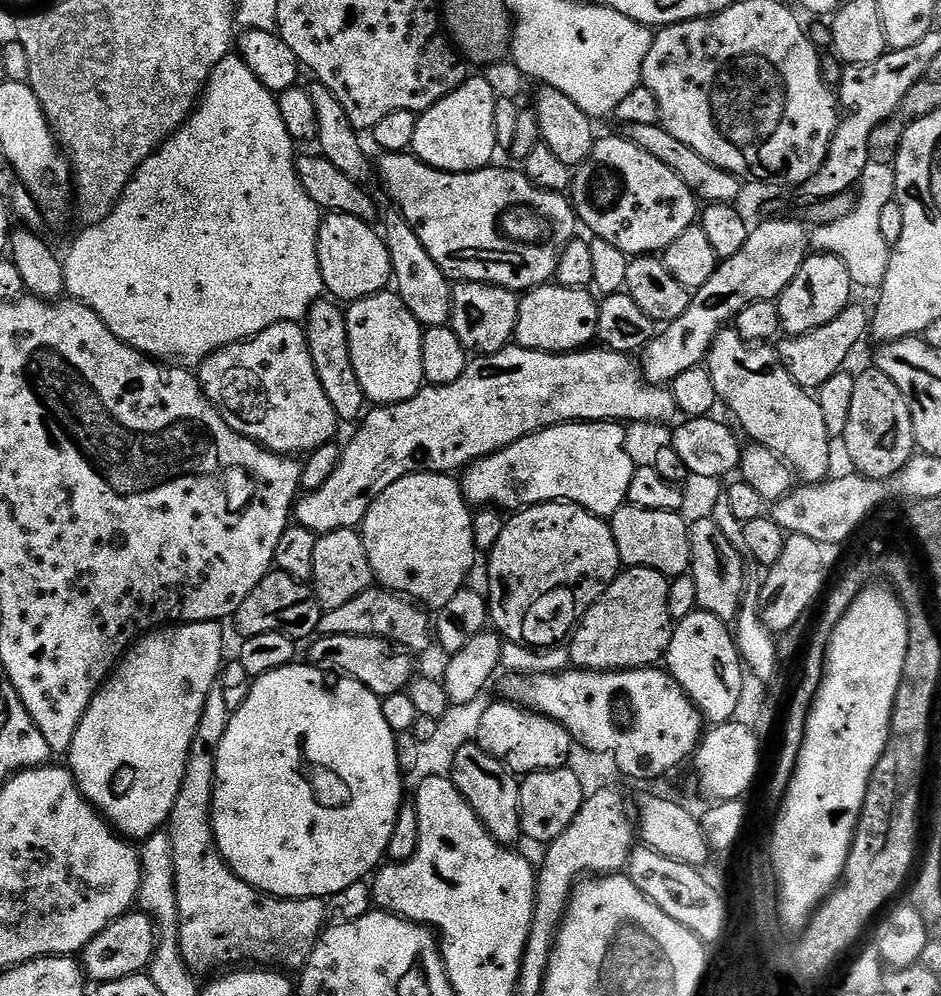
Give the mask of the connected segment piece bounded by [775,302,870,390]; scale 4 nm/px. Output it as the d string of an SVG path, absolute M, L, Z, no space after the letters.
M853 302L834 318L834 322L826 322L826 326L818 326L818 330L810 330L801 336L785 335L775 345L780 355L782 366L790 370L790 378L798 382L798 386L815 390L822 386L822 382L834 378L847 364L848 355L856 348L856 343L870 332L870 312L864 309L859 302Z

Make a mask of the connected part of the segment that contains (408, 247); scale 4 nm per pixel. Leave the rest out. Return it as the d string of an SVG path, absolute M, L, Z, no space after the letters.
M389 210L383 213L382 235L384 244L390 254L392 263L392 280L394 281L394 291L402 298L404 305L414 314L414 318L424 328L443 328L452 318L452 290L453 285L444 271L436 265L434 258L426 254L422 242L418 242L418 234L406 222L406 218L401 212Z

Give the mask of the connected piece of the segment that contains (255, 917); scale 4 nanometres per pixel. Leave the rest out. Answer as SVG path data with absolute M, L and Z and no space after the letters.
M219 686L212 688L210 694L206 694L206 706L202 706L202 718L198 722L198 730L194 734L194 742L190 746L190 754L186 762L182 786L178 790L178 798L174 798L174 810L170 814L166 825L168 837L174 846L174 878L176 879L176 897L178 898L178 910L180 911L180 949L182 950L182 958L186 962L186 966L194 974L212 972L215 968L224 970L229 966L267 966L272 970L287 970L286 968L300 970L303 969L304 964L310 958L316 941L320 939L320 933L326 927L325 901L320 898L314 900L281 900L278 896L268 896L264 892L259 892L257 888L250 886L246 882L242 882L242 878L238 878L233 874L232 868L224 861L216 845L216 835L212 829L212 791L216 785L216 755L218 754L218 746L222 742L222 734L226 734L229 715L226 698L222 695L222 690Z

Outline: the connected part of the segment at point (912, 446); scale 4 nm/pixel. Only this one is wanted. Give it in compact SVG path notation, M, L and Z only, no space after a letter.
M868 366L864 373L856 376L850 419L846 421L842 443L848 451L849 458L852 459L853 466L856 467L853 469L870 480L886 480L890 476L895 476L907 466L917 451L916 435L910 418L910 406L906 398L902 398L902 390L898 390L898 386L894 386L894 382L890 382L890 378L886 378L886 374L882 374L882 370L874 366Z

